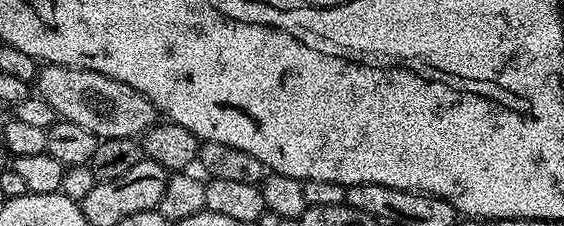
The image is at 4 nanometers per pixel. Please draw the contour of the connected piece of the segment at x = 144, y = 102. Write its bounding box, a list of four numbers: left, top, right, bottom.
[34,64,158,140]

